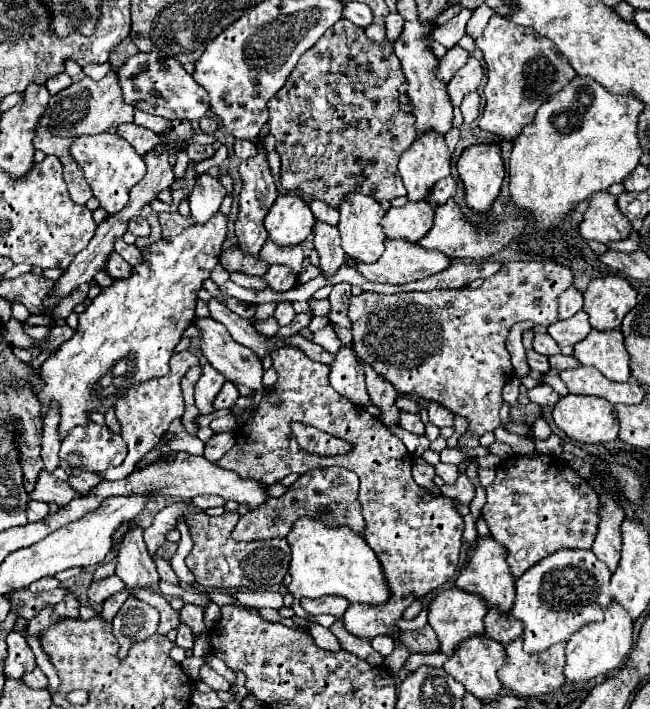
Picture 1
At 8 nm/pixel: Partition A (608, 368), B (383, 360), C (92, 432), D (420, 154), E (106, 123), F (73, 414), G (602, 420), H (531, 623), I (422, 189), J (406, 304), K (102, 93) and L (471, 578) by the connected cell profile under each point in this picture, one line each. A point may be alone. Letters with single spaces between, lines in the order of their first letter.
A
B J
C
D I
E K
F
G
H
L

